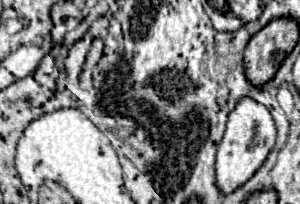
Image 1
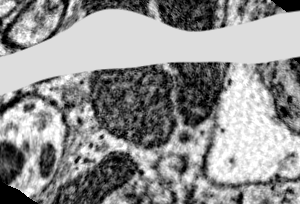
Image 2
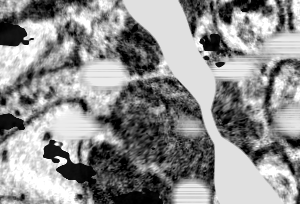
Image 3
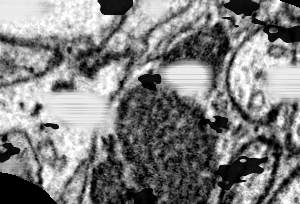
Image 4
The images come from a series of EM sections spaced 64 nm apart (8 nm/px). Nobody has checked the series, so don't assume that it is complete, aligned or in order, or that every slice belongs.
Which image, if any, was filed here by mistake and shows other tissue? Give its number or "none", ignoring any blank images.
none

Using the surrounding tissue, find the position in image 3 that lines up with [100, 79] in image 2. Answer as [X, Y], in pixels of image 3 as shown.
[228, 102]

